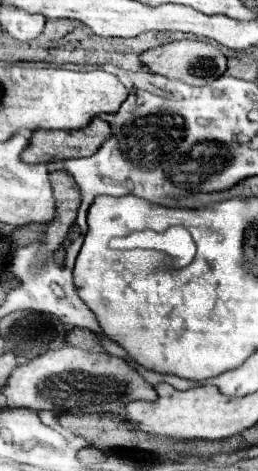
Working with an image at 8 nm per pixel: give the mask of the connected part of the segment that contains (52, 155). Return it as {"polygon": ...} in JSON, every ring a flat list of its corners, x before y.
{"polygon":[[93,117,85,129,77,131,33,131,29,147,21,153,25,163,47,163,55,159,73,159,93,155,109,137,111,127,107,121]]}

